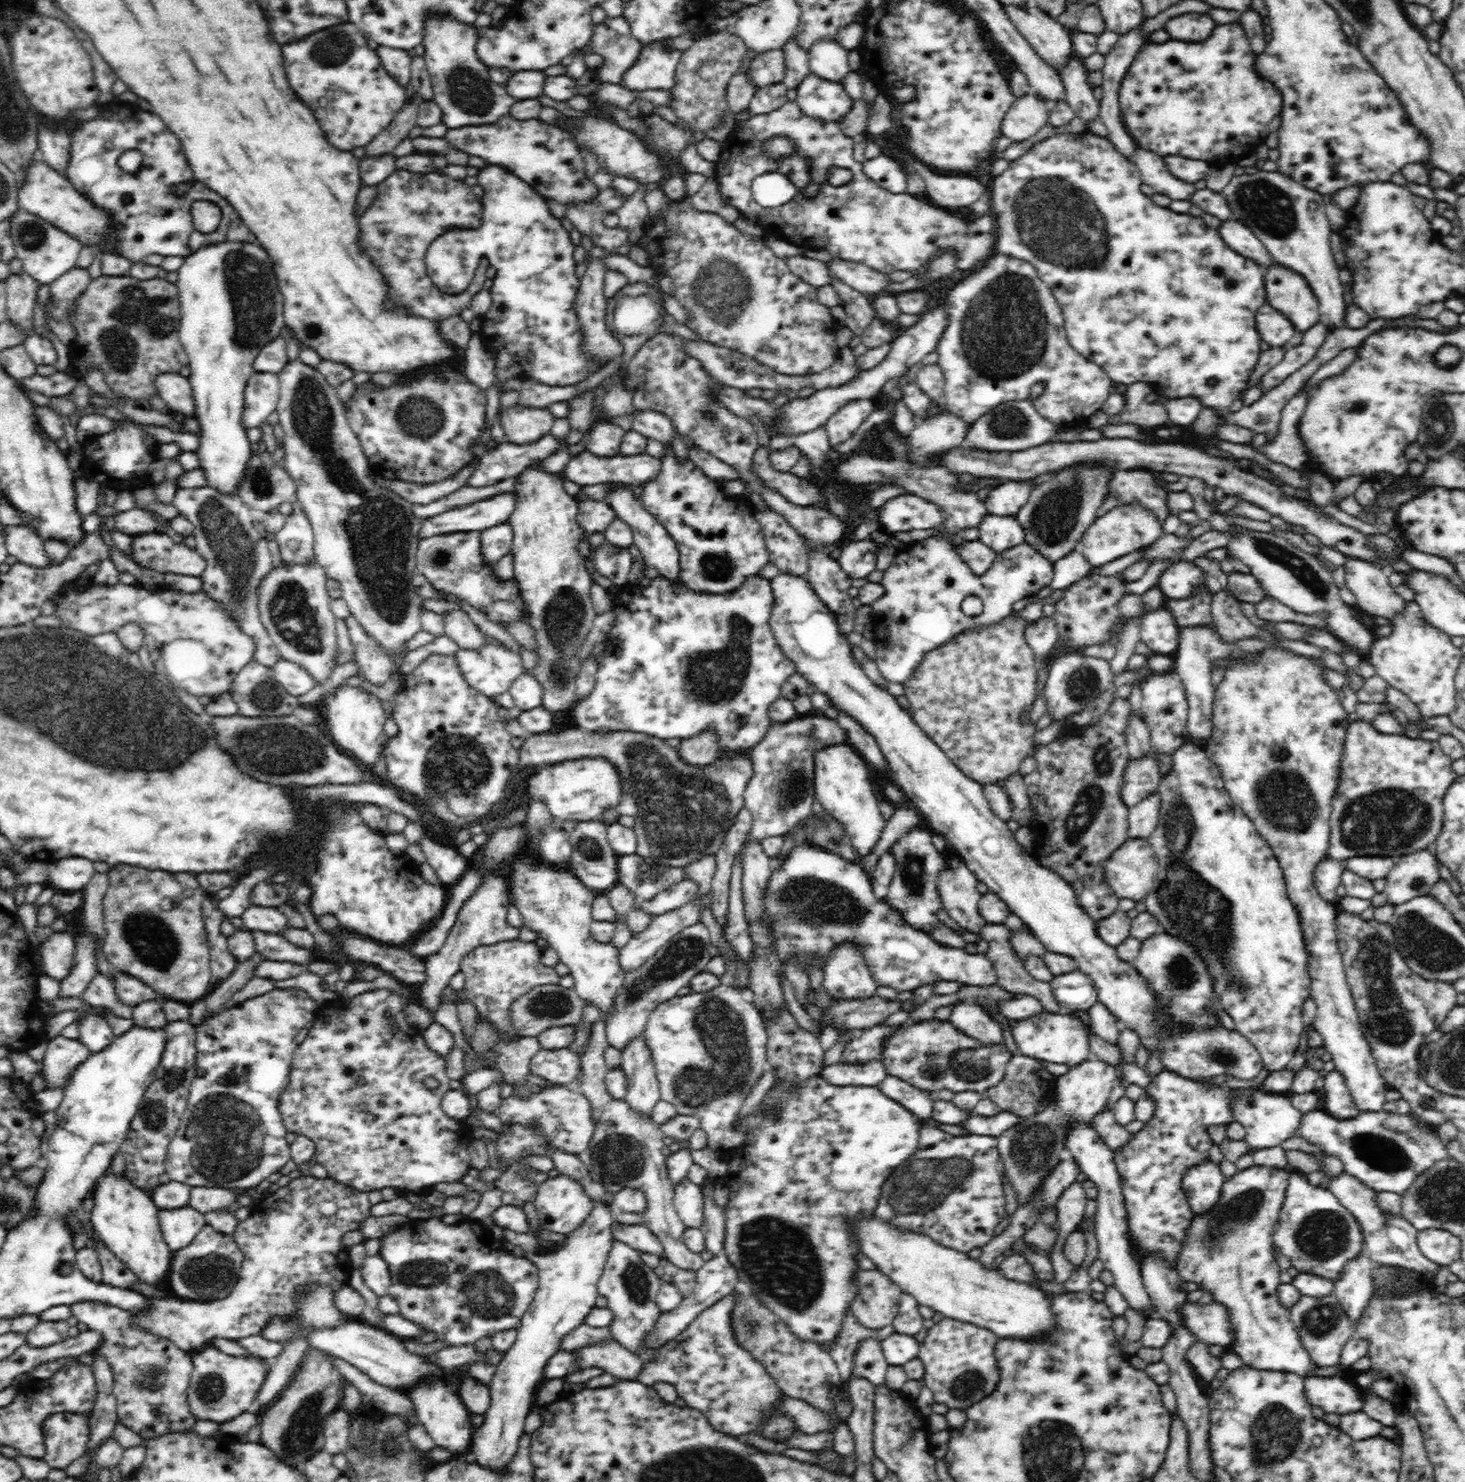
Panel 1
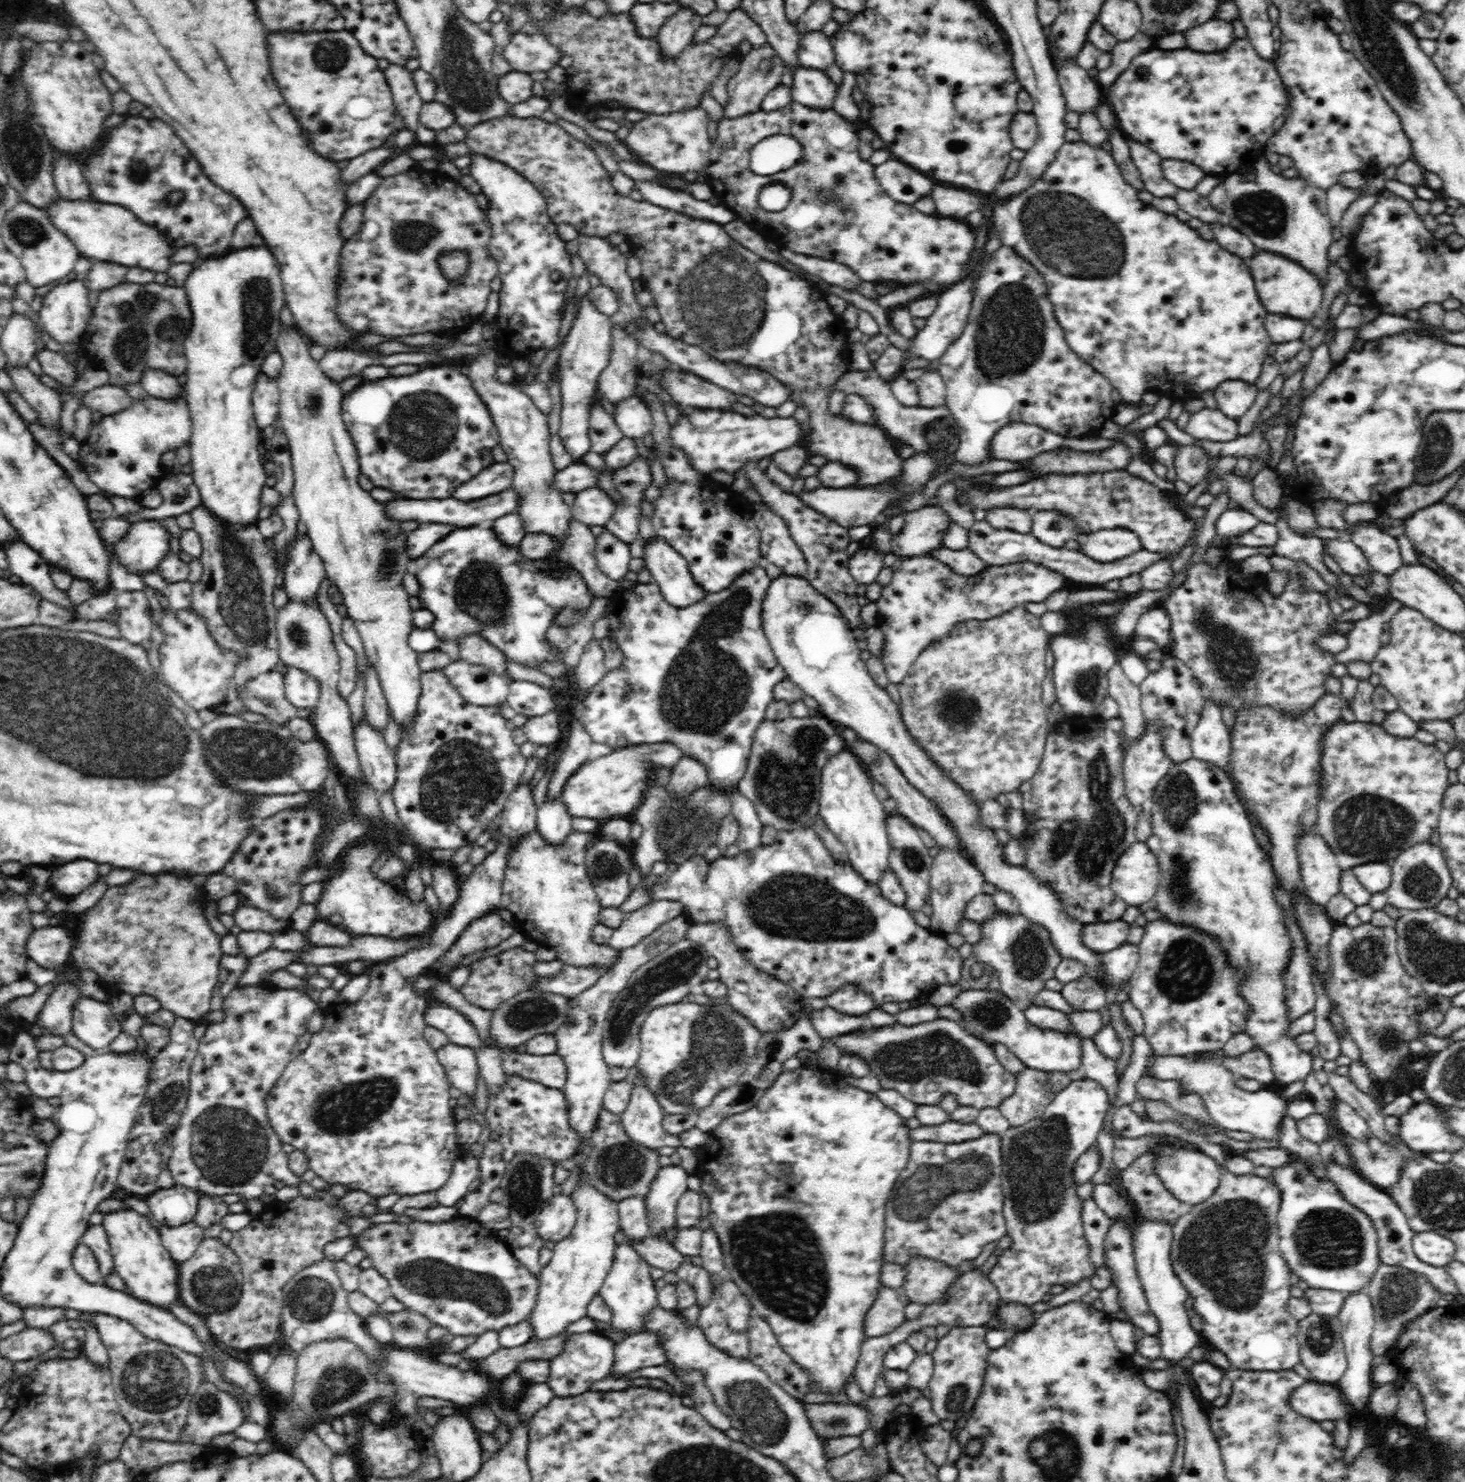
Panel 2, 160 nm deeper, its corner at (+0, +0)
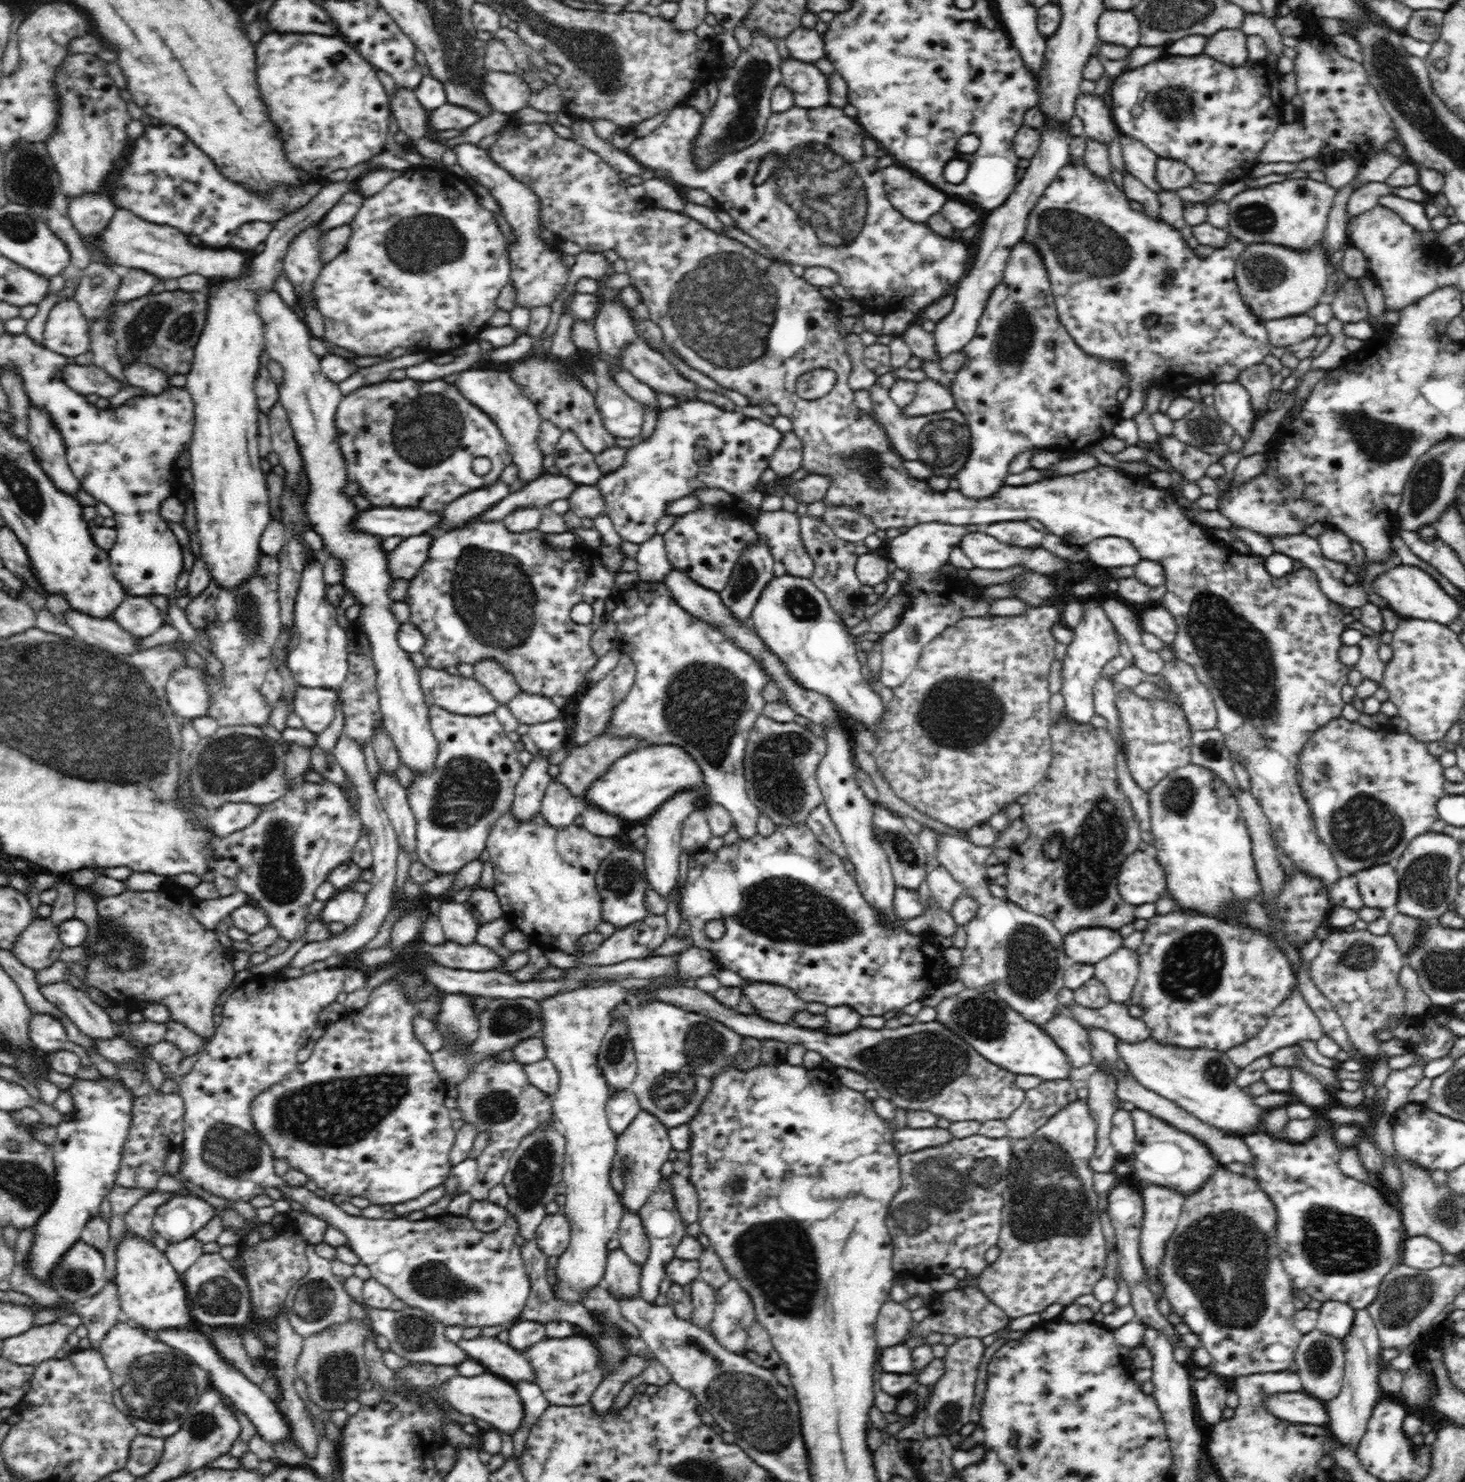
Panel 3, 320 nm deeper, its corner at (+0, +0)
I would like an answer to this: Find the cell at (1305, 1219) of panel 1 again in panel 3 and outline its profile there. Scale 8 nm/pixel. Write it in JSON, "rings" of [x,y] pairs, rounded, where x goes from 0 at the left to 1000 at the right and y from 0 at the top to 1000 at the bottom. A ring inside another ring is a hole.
{"rings":[[[902,756],[899,761],[899,764],[897,765],[896,768],[894,768],[889,771],[880,771],[879,769],[873,769],[869,768],[867,765],[864,765],[863,763],[853,764],[849,765],[848,770],[852,773],[854,780],[855,780],[855,787],[857,790],[857,796],[859,799],[863,803],[864,806],[867,807],[867,809],[870,811],[872,818],[872,840],[874,843],[873,850],[876,852],[877,858],[881,860],[883,865],[883,869],[885,870],[890,870],[894,876],[900,877],[900,879],[904,879],[904,877],[913,877],[916,879],[922,880],[922,882],[924,883],[932,883],[932,884],[937,880],[938,876],[941,874],[941,869],[945,861],[950,857],[950,854],[953,854],[953,850],[956,846],[957,839],[960,837],[959,829],[956,823],[956,818],[954,816],[948,813],[941,804],[939,802],[928,798],[927,796],[918,794],[913,787],[913,783],[915,781],[916,775],[915,773],[912,771],[911,769],[911,764],[912,760],[909,760],[909,758],[906,758],[905,756]]]}

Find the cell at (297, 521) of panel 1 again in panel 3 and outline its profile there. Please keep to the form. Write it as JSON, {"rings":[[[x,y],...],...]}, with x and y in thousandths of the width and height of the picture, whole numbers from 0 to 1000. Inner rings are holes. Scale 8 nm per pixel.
{"rings":[[[212,374],[208,379],[206,393],[201,408],[201,418],[205,428],[204,434],[197,441],[195,449],[198,450],[201,458],[205,462],[209,464],[231,466],[238,452],[238,430],[235,424],[231,420],[229,410],[222,403],[223,394],[220,384],[220,380],[216,374]]]}

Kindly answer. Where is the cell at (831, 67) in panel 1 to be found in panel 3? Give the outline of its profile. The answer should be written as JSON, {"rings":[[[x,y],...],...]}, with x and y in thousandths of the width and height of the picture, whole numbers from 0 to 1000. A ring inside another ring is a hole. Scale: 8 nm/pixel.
{"rings":[[[547,17],[544,18],[536,25],[536,28],[539,38],[543,40],[556,43],[563,38],[561,23],[558,22],[557,20],[551,20]]]}

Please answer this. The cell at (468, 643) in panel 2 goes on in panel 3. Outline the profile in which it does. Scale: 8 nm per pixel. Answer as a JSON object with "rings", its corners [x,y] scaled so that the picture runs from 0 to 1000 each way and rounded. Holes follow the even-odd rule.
{"rings":[[[337,444],[329,445],[322,448],[324,457],[334,464],[340,475],[346,476],[355,467],[353,459]]]}

